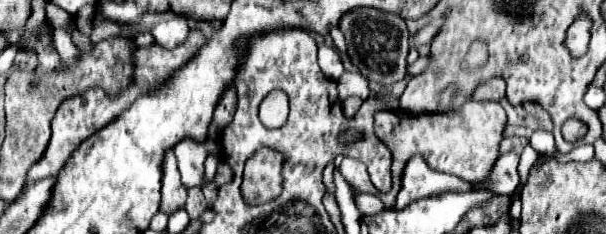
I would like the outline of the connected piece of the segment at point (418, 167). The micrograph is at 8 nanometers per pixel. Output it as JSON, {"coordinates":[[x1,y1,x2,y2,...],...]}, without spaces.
{"coordinates":[[413,156,403,172,403,184,401,192,397,194,395,208,401,210,409,206,413,200,437,196,439,192,467,192,471,190,471,184,457,176,443,176,441,172,435,172,427,166,427,162,421,156]]}

